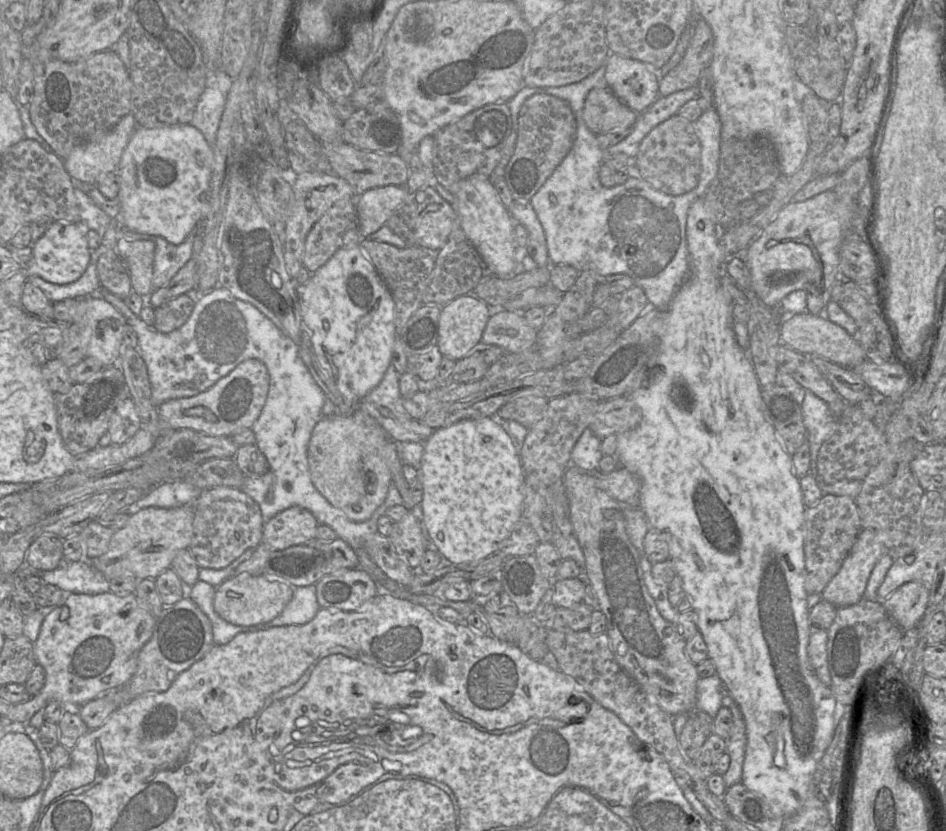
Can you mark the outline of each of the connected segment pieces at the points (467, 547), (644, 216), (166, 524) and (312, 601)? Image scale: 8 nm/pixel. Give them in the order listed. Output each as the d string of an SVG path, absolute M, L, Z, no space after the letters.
M492 417L480 419L464 419L449 427L435 429L432 435L424 443L424 452L421 459L420 471L423 482L423 498L421 510L423 512L423 528L430 543L440 555L452 564L479 563L494 554L502 541L512 532L515 524L522 516L522 503L524 500L525 474L522 468L520 456L512 442L510 435Z
M604 62L591 75L576 83L553 87L524 86L520 89L509 100L512 130L503 149L501 160L489 176L489 179L492 182L492 179L505 175L505 168L516 149L519 115L526 100L533 95L544 93L569 102L577 124L574 146L530 200L545 233L550 264L570 265L577 268L580 272L594 270L600 276L627 274L633 278L636 286L644 290L650 307L665 309L689 274L690 257L686 234L688 211L697 199L703 198L718 174L722 130L721 120L716 108L710 107L693 123L701 143L701 172L697 186L690 192L678 196L668 195L653 188L642 177L630 177L624 184L605 187L599 178L599 170L604 161L605 151L600 148L597 135L589 130L583 119L584 103L588 92L593 88L608 87L605 79L605 70Z
M193 505L176 508L148 507L132 514L123 528L116 530L108 550L98 558L88 560L107 580L132 575L138 580L156 579L171 568L179 550L189 549L193 538Z
M314 585L295 587L290 602L283 611L265 627L301 625L310 622L320 610Z

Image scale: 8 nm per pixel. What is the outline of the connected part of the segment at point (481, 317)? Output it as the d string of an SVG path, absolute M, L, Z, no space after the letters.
M474 294L459 296L442 307L437 346L454 361L478 348L492 309Z

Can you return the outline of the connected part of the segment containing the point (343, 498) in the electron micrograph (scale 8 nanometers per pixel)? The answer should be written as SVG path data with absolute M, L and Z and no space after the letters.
M355 408L351 414L321 418L315 425L308 446L308 463L311 481L315 488L331 505L342 510L354 522L368 520L374 511L384 502L391 475L382 458L382 441L389 437L379 422L361 408Z

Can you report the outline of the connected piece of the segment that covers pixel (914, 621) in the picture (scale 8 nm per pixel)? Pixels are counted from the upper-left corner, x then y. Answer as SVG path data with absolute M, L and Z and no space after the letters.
M909 581L885 599L883 606L903 630L916 627L929 604L929 589L918 581Z

